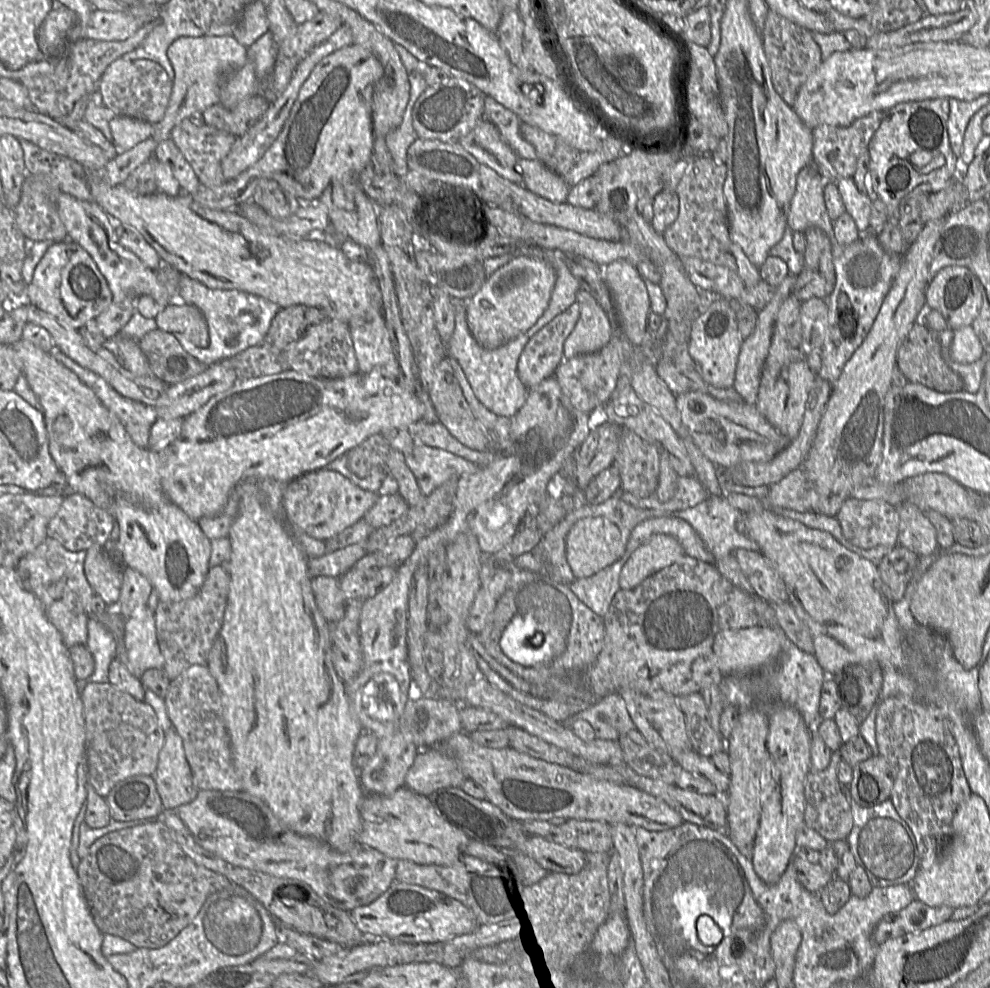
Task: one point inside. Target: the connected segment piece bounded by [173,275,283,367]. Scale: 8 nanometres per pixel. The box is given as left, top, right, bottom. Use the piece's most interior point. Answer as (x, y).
(236, 320)

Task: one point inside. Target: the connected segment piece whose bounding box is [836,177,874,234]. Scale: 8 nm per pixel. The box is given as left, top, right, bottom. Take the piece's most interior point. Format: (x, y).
(857, 204)

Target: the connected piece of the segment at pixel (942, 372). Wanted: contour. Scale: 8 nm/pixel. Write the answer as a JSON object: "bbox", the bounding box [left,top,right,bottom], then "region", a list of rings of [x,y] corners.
{"bbox":[896,322,963,392],"region":[[[921,322],[915,323],[897,350],[896,366],[908,382],[919,383],[930,389],[943,392],[958,392],[963,389],[961,377],[955,373],[944,359],[937,332]]]}

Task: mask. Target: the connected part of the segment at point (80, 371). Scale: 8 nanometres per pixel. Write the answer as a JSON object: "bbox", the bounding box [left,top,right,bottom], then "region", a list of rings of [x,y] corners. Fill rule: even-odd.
{"bbox":[52,350,157,447],"region":[[[55,350],[52,354],[58,362],[75,373],[103,405],[119,418],[137,446],[148,447],[150,430],[157,418],[155,408],[121,396],[105,379],[82,367],[65,353]]]}

